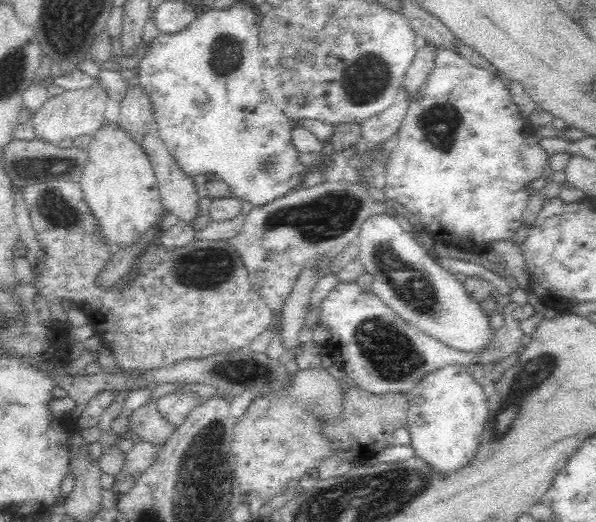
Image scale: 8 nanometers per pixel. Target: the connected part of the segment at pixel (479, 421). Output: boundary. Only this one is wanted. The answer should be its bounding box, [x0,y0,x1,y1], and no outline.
[407,363,489,471]

